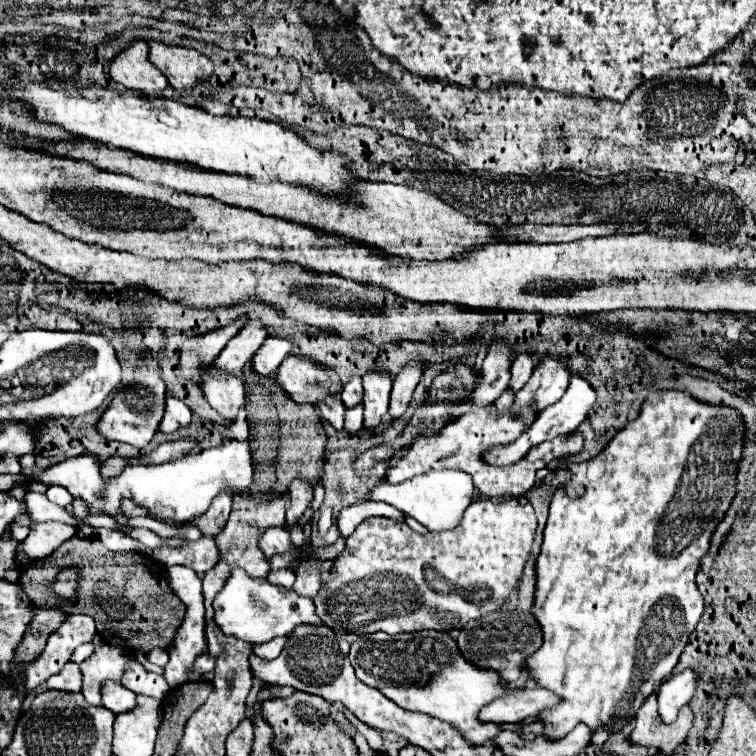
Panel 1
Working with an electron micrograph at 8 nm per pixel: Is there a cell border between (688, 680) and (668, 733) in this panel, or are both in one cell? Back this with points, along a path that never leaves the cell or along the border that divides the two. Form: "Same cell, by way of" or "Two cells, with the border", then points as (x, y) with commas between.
Two cells, with the border (657, 695), (659, 719), (662, 719), (663, 723), (674, 723), (682, 706), (689, 703)

